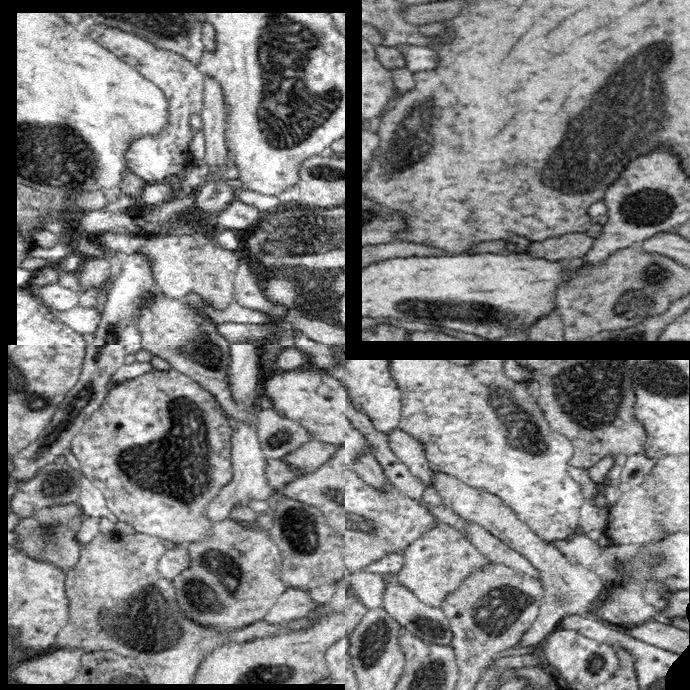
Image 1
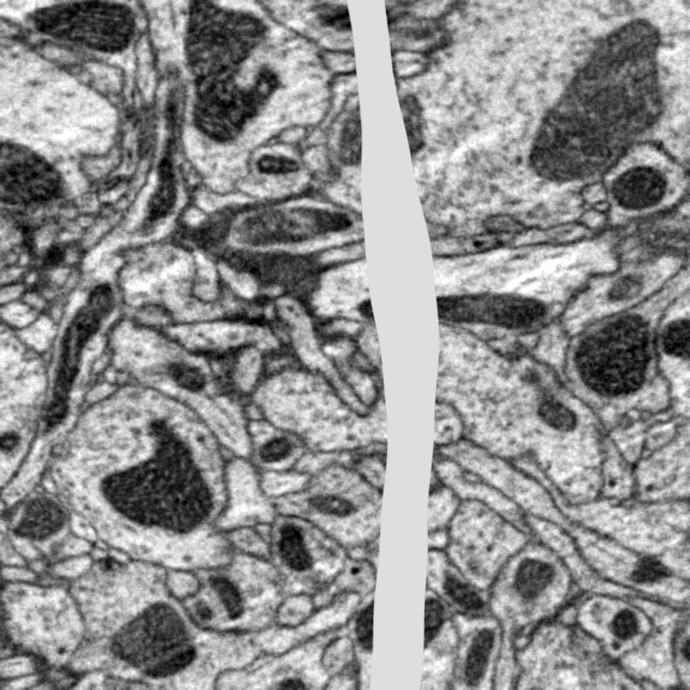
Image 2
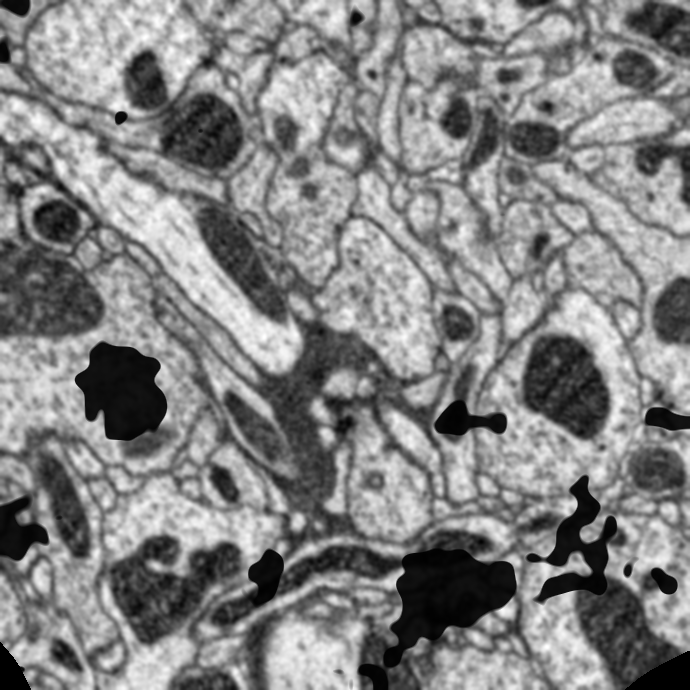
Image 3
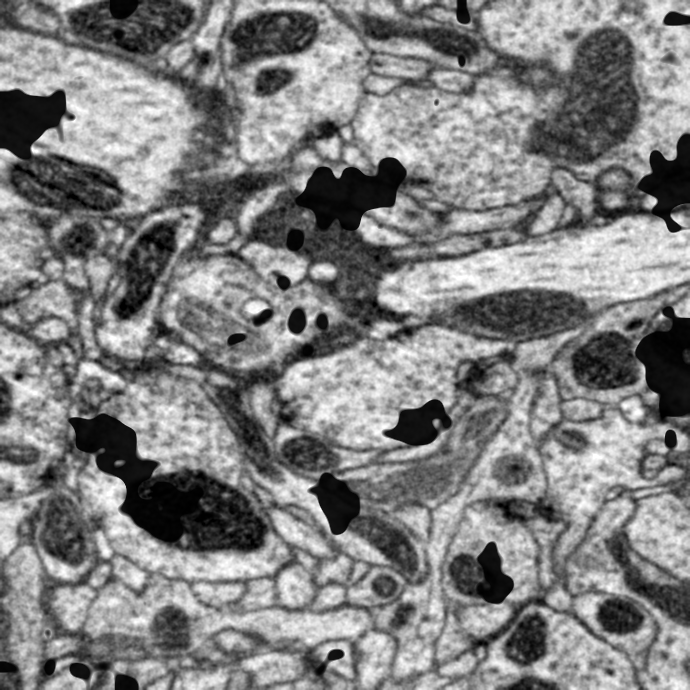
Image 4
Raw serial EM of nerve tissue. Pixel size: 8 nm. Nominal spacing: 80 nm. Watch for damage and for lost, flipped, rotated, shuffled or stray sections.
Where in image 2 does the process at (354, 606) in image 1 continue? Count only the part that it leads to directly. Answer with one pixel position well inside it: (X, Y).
(135, 630)

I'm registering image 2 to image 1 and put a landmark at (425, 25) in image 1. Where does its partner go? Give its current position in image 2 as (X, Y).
(397, 25)

